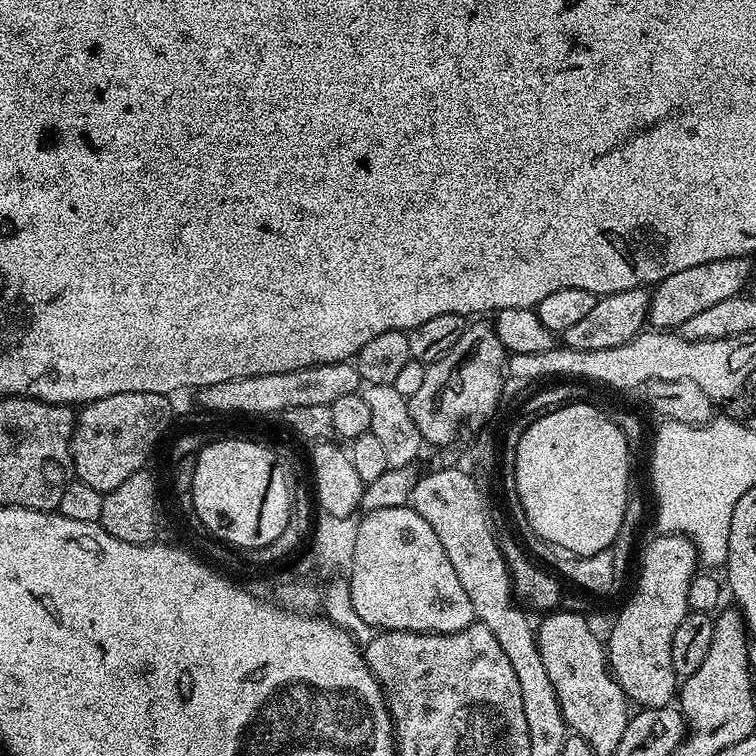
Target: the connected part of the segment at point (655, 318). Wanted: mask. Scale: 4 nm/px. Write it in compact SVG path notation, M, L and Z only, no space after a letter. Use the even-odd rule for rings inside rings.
M742 256L729 260L706 262L702 266L690 266L686 270L678 270L678 274L670 274L670 278L660 281L651 289L648 301L647 323L656 330L679 330L686 322L702 310L714 306L714 302L722 302L731 296L739 296L748 284L748 275L752 268L749 261Z

